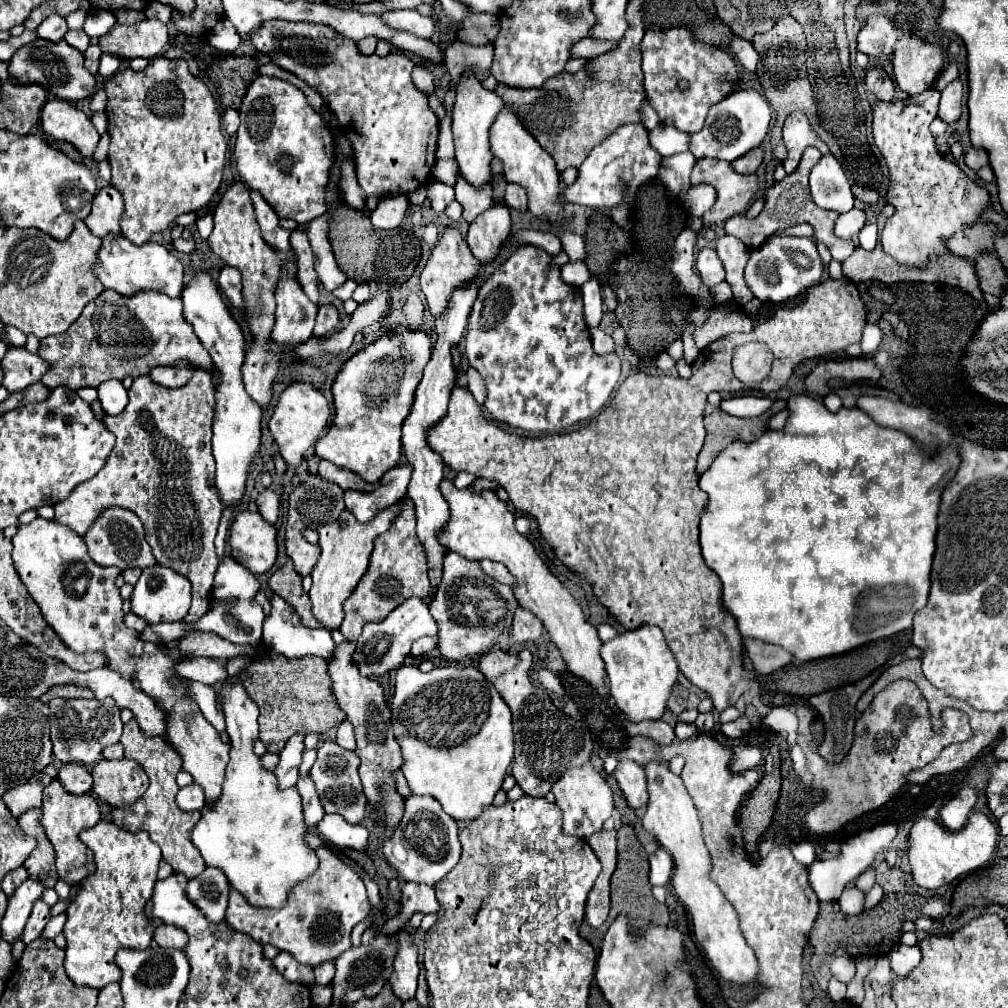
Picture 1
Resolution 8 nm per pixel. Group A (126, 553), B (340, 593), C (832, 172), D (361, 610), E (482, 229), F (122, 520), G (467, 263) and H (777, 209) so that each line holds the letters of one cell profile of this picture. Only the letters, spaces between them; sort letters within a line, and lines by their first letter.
A F
B
C
D
E
G
H

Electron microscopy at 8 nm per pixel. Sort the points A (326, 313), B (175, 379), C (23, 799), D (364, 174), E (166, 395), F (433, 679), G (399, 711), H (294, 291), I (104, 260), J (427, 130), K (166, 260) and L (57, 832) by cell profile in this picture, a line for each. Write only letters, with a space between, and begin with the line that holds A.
A
B
C
D J
E
F G
H
I K
L

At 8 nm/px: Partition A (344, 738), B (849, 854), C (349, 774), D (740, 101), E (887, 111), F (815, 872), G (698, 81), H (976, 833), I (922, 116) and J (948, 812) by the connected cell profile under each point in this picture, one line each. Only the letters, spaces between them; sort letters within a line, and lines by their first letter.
A
B F
C
D
E I
G
H
J

